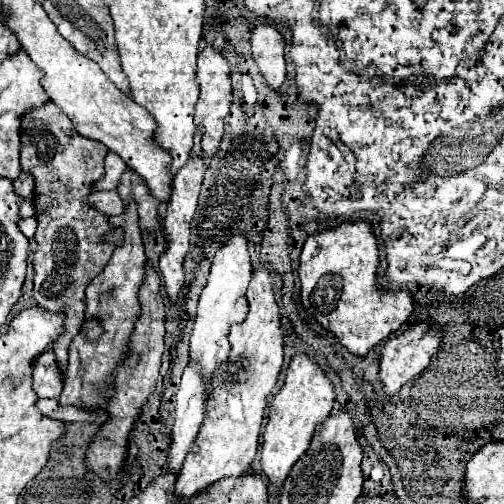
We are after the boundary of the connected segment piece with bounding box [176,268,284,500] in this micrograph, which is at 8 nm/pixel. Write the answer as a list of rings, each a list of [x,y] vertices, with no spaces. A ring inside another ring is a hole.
[[[268,268],[254,272],[248,286],[248,316],[242,324],[230,328],[230,354],[210,378],[210,396],[200,432],[190,446],[176,480],[178,498],[190,498],[216,480],[242,476],[256,456],[258,436],[264,420],[266,400],[272,394],[284,362],[280,308],[274,300],[274,280]]]

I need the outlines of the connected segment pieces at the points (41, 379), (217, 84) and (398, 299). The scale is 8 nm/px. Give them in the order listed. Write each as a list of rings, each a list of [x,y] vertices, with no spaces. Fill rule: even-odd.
[[[50,348],[34,362],[34,390],[40,398],[60,398],[64,386],[64,374],[56,362],[56,354]]]
[[[206,46],[200,50],[198,54],[198,84],[200,84],[200,98],[196,104],[196,116],[194,116],[194,124],[204,128],[204,136],[202,136],[202,150],[206,160],[210,160],[214,156],[214,152],[218,150],[218,144],[222,140],[224,134],[224,118],[230,110],[232,104],[232,82],[230,82],[230,62],[212,46]]]
[[[368,220],[344,222],[308,236],[300,254],[302,306],[326,330],[330,330],[342,346],[352,354],[364,356],[380,340],[396,332],[412,314],[414,298],[408,290],[386,290],[376,282],[378,242]]]

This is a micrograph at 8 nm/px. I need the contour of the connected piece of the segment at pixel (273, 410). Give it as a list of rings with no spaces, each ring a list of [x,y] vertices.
[[[296,354],[288,366],[286,382],[270,404],[270,420],[264,430],[262,442],[262,470],[272,486],[278,486],[296,464],[296,460],[310,446],[316,424],[320,424],[334,406],[334,384],[322,372],[322,368],[306,354]]]

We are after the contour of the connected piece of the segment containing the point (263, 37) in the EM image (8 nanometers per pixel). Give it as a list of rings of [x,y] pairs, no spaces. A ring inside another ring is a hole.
[[[268,22],[258,24],[252,32],[250,46],[266,82],[274,90],[280,88],[286,78],[286,44],[280,30]]]

